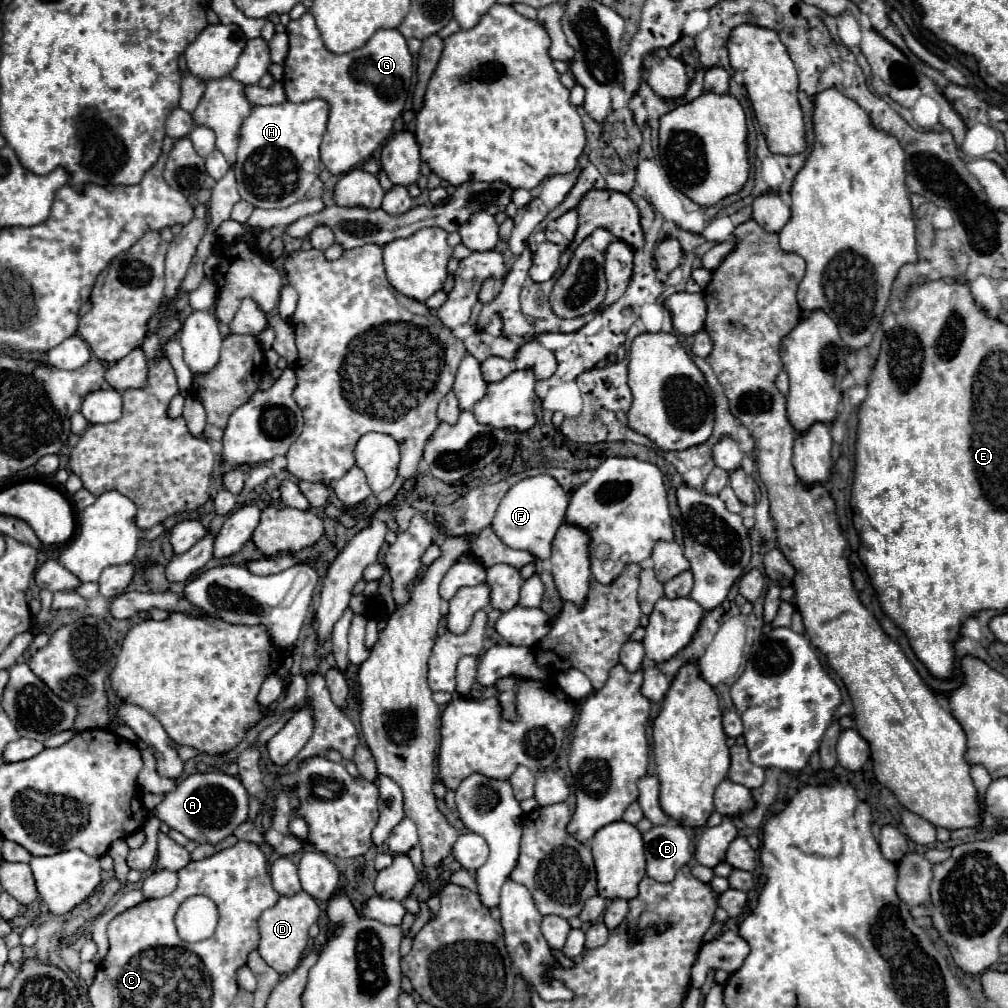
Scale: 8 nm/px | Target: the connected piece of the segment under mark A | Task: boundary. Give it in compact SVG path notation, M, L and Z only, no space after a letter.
M223 772L187 776L171 792L165 792L163 800L153 808L161 822L199 844L217 844L233 834L233 830L247 820L247 810L247 790L241 780Z

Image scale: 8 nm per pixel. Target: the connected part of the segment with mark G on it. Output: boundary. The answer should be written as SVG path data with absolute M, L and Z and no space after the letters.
M305 12L299 20L291 20L287 26L287 34L289 54L283 64L283 88L287 100L309 102L313 98L321 98L329 104L329 122L321 144L321 162L331 174L343 176L345 172L363 164L375 150L379 150L385 144L393 130L395 118L405 108L413 76L413 56L407 48L407 40L401 36L399 30L377 30L363 48L337 56L325 48L311 12Z

